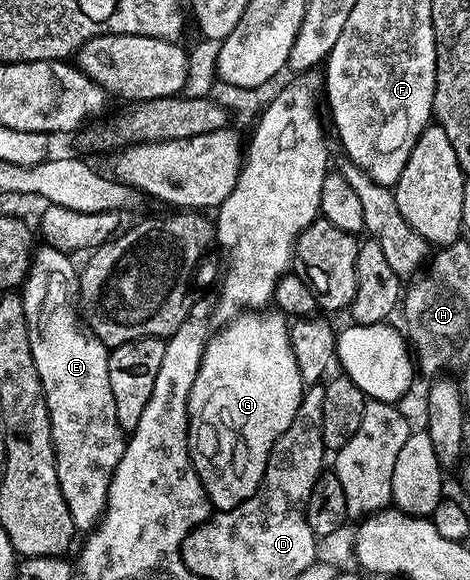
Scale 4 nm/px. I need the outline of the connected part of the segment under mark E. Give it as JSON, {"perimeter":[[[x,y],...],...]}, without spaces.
{"perimeter":[[[48,243],[42,246],[42,249],[40,246],[34,252],[29,274],[25,276],[25,284],[20,286],[19,292],[31,339],[31,359],[35,359],[35,371],[39,371],[49,412],[59,487],[63,491],[67,511],[71,511],[74,530],[91,531],[101,522],[105,513],[107,491],[111,487],[115,467],[119,467],[119,459],[123,459],[127,433],[119,427],[119,419],[115,419],[115,395],[111,395],[109,382],[110,350],[98,337],[83,328],[83,317],[78,305],[81,292],[78,266],[73,266],[74,258],[70,254]]]}

